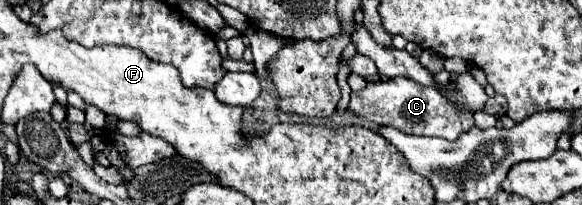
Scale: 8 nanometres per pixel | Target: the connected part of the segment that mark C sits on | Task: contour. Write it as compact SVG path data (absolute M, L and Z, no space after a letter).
M405 76L393 80L367 82L367 86L361 88L359 92L351 92L349 110L365 120L393 126L407 134L437 136L445 140L457 140L463 132L469 132L475 126L473 114L457 112L457 108L449 108L449 104L445 104L445 98L439 96L437 88L421 86Z

